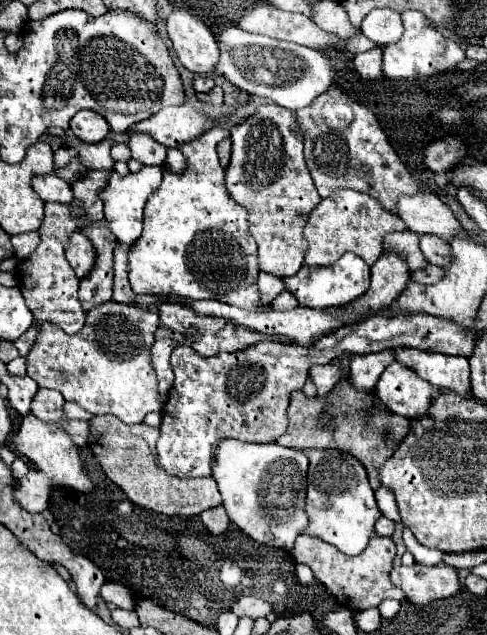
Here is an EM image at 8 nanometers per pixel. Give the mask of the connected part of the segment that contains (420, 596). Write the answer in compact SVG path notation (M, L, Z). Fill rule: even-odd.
M444 562L438 566L396 566L390 578L396 588L404 590L412 604L428 604L440 598L450 598L462 590L456 568Z

